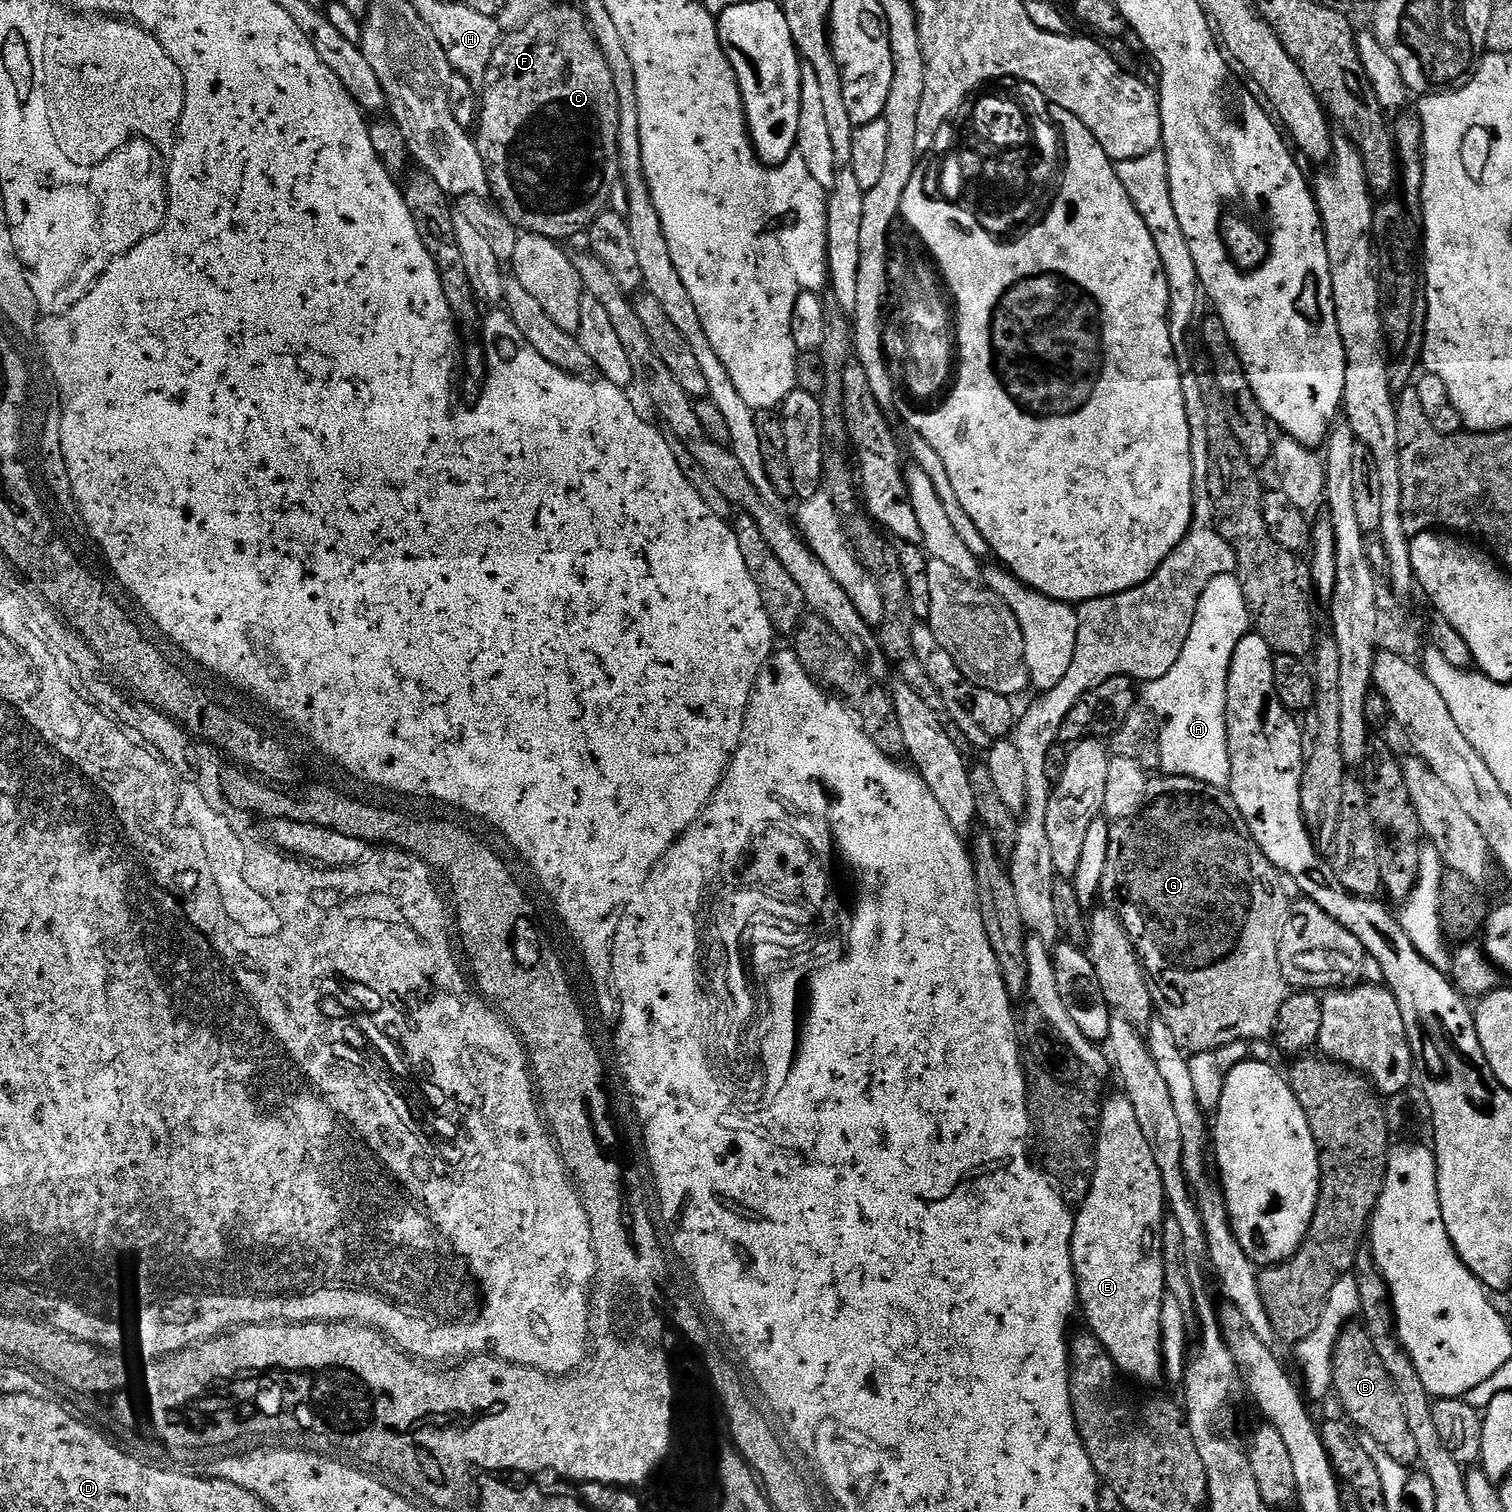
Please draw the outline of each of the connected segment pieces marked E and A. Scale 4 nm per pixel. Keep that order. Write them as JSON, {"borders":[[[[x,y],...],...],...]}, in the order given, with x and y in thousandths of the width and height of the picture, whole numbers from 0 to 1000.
{"borders":[[[[743,724],[733,724],[730,735],[730,743],[725,756],[725,771],[723,788],[718,797],[720,810],[713,808],[709,817],[709,837],[712,843],[713,865],[717,868],[720,878],[728,886],[727,891],[745,911],[749,910],[754,915],[765,915],[771,909],[770,880],[769,864],[770,835],[769,835],[769,813],[771,796],[769,778],[762,763],[762,760],[755,745],[753,745],[751,733]]],[[[817,380],[806,381],[795,390],[795,396],[792,398],[792,406],[790,406],[790,414],[787,414],[787,422],[784,422],[784,427],[782,427],[782,433],[779,433],[779,438],[776,438],[776,441],[772,446],[769,446],[769,448],[760,450],[755,455],[755,465],[762,470],[767,478],[767,507],[767,510],[771,513],[784,513],[790,515],[792,517],[798,517],[804,521],[812,522],[815,518],[815,510],[813,509],[813,499],[812,498],[812,481],[811,480],[811,456],[812,456],[812,446],[813,446],[813,438],[816,435],[816,430],[819,425],[825,420],[827,417],[827,408],[824,396],[821,393],[820,382]]]]}

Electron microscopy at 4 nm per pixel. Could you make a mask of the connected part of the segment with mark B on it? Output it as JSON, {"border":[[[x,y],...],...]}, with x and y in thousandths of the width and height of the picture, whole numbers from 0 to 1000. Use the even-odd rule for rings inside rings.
{"border":[[[901,877],[896,878],[889,879],[882,893],[880,917],[884,919],[884,923],[889,931],[888,936],[900,948],[909,951],[914,959],[922,964],[922,967],[929,970],[936,969],[938,966],[938,956],[930,940],[922,914],[919,914],[919,909],[917,909],[917,903],[914,903],[914,898],[911,898],[911,893],[909,893],[909,888],[906,888],[904,880]]]}

